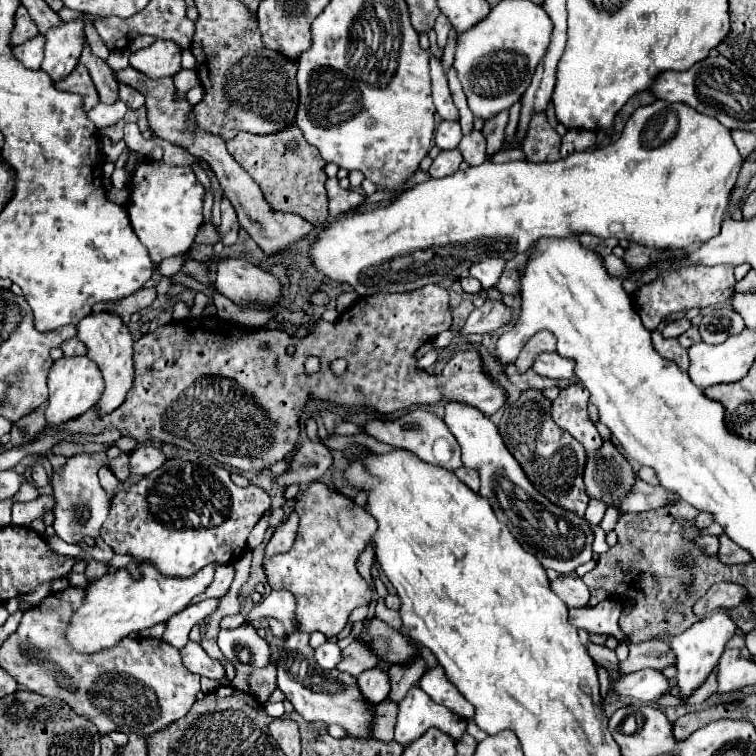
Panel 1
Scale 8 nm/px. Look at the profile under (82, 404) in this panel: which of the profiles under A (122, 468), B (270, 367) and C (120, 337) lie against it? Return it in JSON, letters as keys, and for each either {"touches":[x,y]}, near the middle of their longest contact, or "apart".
{"A":"apart","B":{"touches":[72,419]},"C":{"touches":[101,377]}}

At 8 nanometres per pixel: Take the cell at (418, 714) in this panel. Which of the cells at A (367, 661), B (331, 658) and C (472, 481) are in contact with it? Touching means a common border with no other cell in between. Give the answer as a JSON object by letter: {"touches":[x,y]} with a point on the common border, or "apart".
{"A":"apart","B":"apart","C":"apart"}

